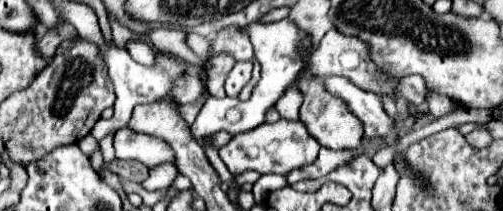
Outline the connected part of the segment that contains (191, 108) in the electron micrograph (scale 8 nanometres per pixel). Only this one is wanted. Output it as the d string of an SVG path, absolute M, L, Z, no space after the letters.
M203 88L203 96L201 96L197 102L191 102L191 104L185 104L185 106L177 106L177 112L181 114L181 118L183 118L189 126L195 122L195 118L197 118L197 114L199 114L201 106L205 104L205 100L207 100L209 96L211 96L211 94L207 92L207 88Z

